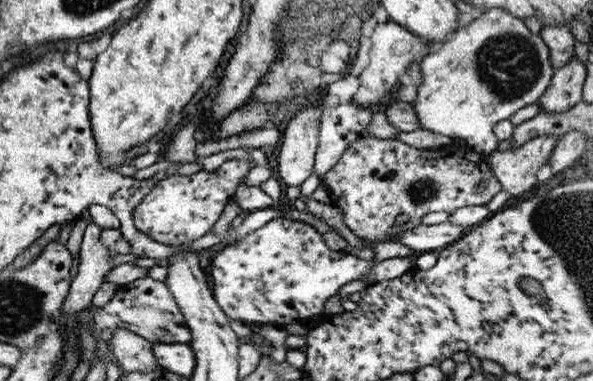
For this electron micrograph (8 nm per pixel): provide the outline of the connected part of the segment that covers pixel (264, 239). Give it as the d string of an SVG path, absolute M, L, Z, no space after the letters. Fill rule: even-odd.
M274 218L262 225L262 227L256 229L256 231L251 231L238 239L235 239L233 242L226 244L219 252L210 257L210 263L208 267L207 276L211 284L210 288L213 292L213 298L215 303L220 307L220 310L223 311L224 316L228 317L229 320L241 321L246 324L251 323L275 323L283 327L287 323L293 322L302 322L306 323L312 317L317 315L322 315L324 301L328 297L337 294L340 291L340 287L353 279L364 279L367 278L369 281L368 285L372 283L381 282L384 280L394 279L402 275L408 268L413 265L412 257L408 258L399 258L395 257L392 259L383 259L382 261L371 261L360 259L351 253L344 252L343 250L334 251L330 249L321 238L321 235L314 229L310 224L303 224L298 220L291 220L286 218Z

